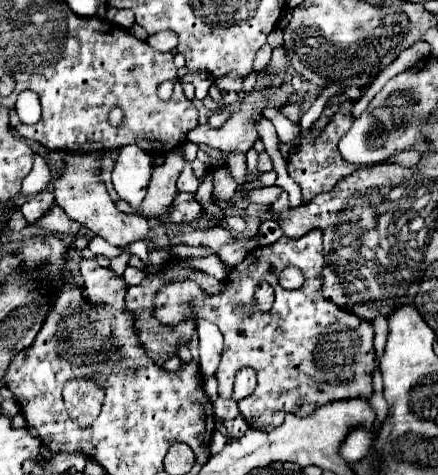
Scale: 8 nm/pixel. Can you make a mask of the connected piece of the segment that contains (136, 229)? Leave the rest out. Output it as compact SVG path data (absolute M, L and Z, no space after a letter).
M72 152L72 154L64 156L64 164L66 164L66 170L62 172L62 176L58 180L54 180L56 204L72 220L84 224L94 234L102 236L108 244L122 248L122 254L118 258L114 258L114 262L110 262L110 268L114 268L114 272L122 274L124 268L128 266L128 258L130 258L128 246L132 242L148 236L148 220L138 214L124 214L116 208L116 204L112 202L112 198L108 196L108 192L100 180L100 154L86 154L86 152L74 154Z

